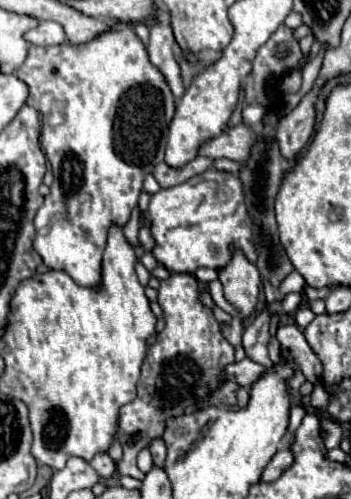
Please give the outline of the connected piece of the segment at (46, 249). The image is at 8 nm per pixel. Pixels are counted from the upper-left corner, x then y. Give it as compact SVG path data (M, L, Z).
M114 20L110 22L110 26L100 32L98 36L94 36L92 40L84 42L84 44L70 44L70 42L64 42L60 46L50 46L50 48L42 48L42 46L30 46L30 52L28 52L28 58L26 62L16 70L16 76L20 80L24 80L30 88L30 96L26 100L28 106L36 108L40 114L42 114L42 136L40 136L40 146L52 166L52 172L54 172L54 182L50 186L50 194L44 198L44 206L38 210L36 218L34 218L34 224L36 224L36 236L34 236L34 250L42 256L44 264L52 270L66 270L80 286L98 286L100 284L100 262L102 262L102 254L104 254L104 248L106 248L106 236L108 236L108 228L112 224L112 220L118 224L118 226L124 226L126 220L130 218L130 212L132 208L138 204L138 196L140 196L140 190L142 190L142 180L146 174L150 174L156 164L160 164L164 160L164 148L166 148L166 136L168 136L168 126L170 126L170 120L174 116L174 94L170 92L170 86L166 84L166 78L162 76L162 72L150 64L150 58L148 58L148 50L146 46L142 44L142 40L136 36L134 28L130 22L120 22L120 20Z

